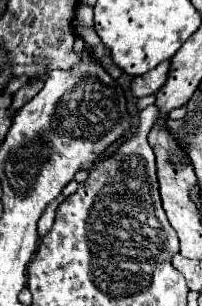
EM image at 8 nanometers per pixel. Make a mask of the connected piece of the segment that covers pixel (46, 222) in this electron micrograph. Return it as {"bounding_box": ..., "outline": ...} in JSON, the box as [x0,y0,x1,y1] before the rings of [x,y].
{"bounding_box":[38,194,65,238],"outline":[[[60,194],[46,208],[38,222],[38,234],[42,238],[52,227],[55,219],[57,207],[65,200],[65,197]]]}

